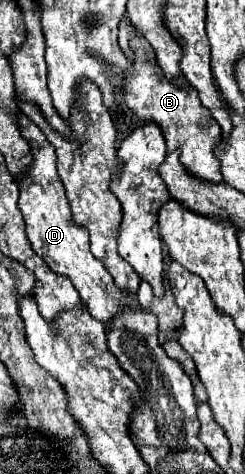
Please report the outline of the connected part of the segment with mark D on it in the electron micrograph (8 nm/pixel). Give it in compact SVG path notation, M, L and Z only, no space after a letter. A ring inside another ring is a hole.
M19 113L19 131L25 137L25 141L31 147L33 153L33 161L29 163L23 179L17 181L19 185L19 209L23 211L23 221L25 221L25 231L27 231L27 239L33 247L33 251L49 265L51 271L65 275L73 281L75 289L79 291L81 299L85 299L85 305L89 307L89 313L109 325L113 315L117 315L121 309L139 305L135 295L129 295L125 291L121 291L119 287L115 287L113 277L109 275L109 271L105 269L105 265L93 257L91 249L89 249L89 233L75 225L71 219L71 209L65 197L65 189L63 183L57 175L55 169L55 149L53 145L45 139L45 135L41 133L41 129L29 121L23 113Z

